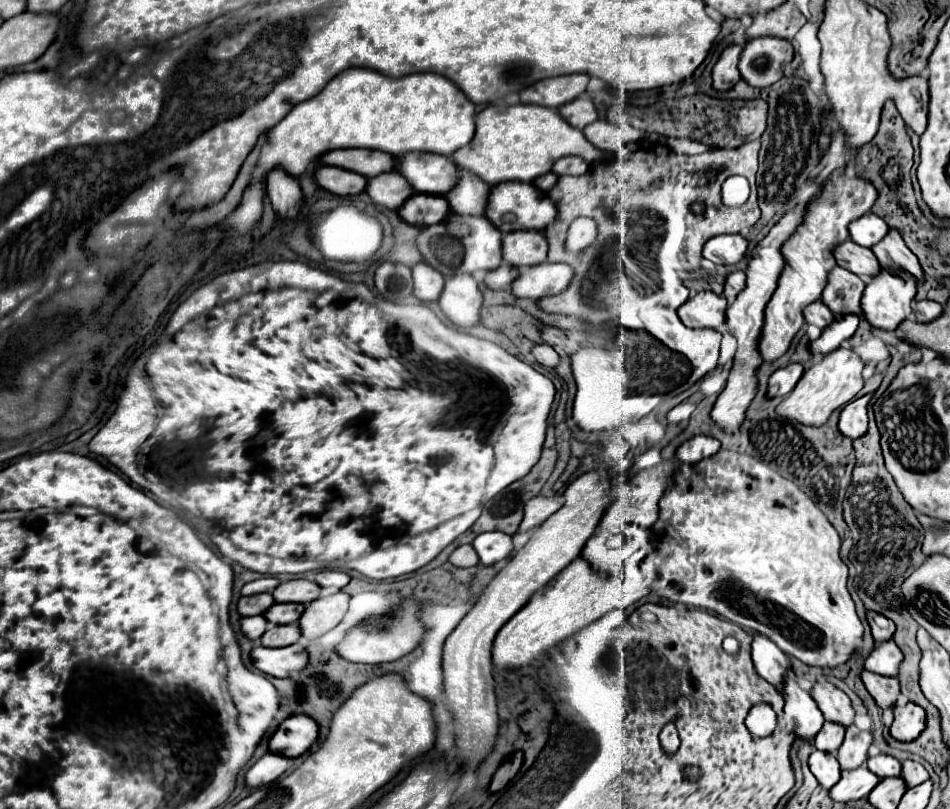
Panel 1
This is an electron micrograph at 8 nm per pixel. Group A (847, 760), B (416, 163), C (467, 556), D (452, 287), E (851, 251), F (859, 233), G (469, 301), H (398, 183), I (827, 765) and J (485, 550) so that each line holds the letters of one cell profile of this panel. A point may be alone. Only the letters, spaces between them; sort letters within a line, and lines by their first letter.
A
B
C
D G
E
F
H
I
J

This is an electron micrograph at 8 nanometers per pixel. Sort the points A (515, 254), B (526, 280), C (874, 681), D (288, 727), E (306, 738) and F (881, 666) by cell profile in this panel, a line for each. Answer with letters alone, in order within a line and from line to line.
A
B
C
D E
F

